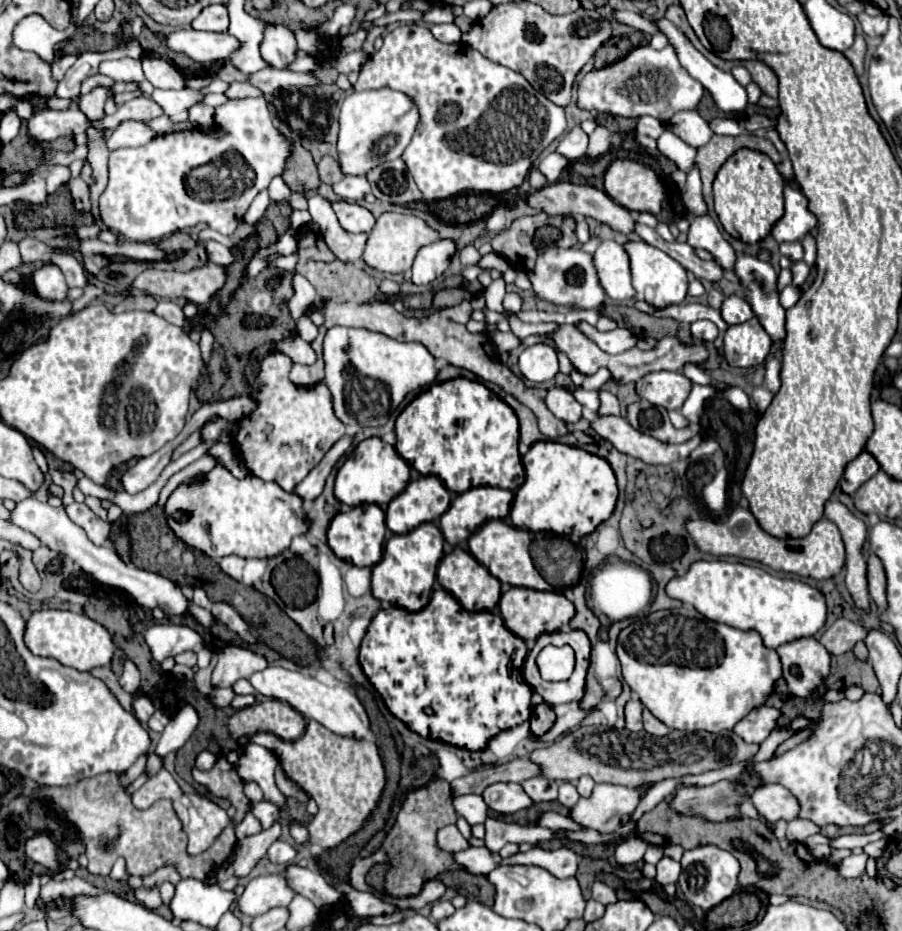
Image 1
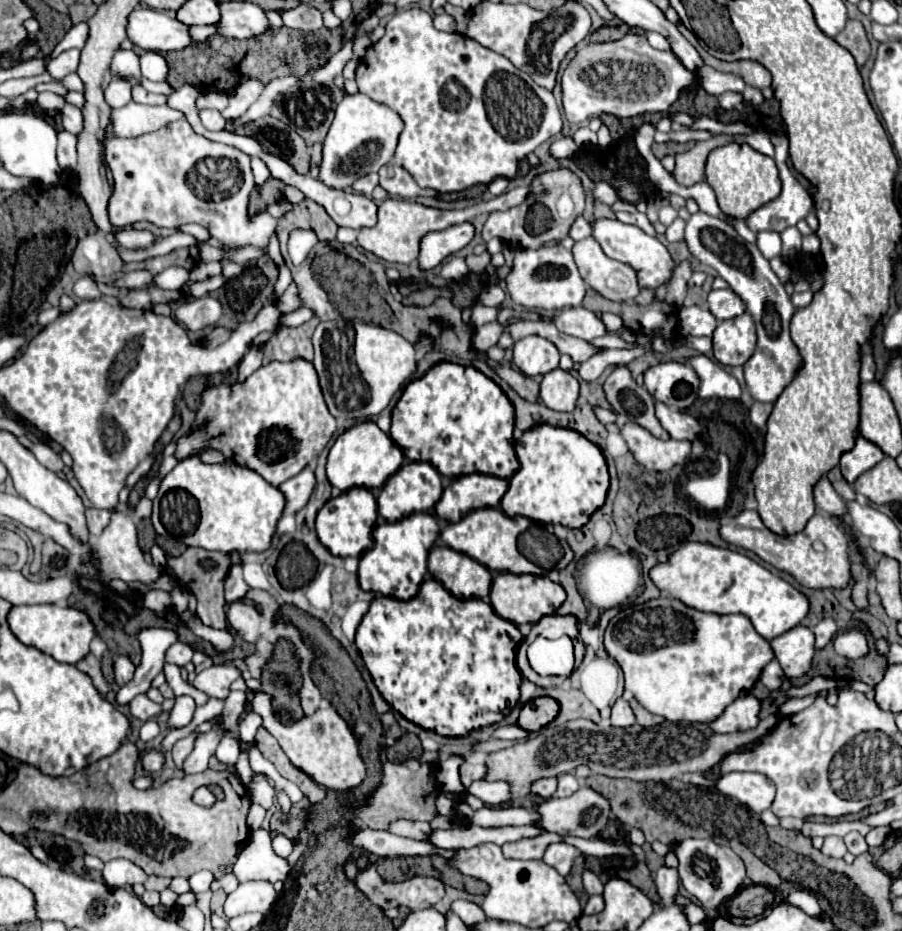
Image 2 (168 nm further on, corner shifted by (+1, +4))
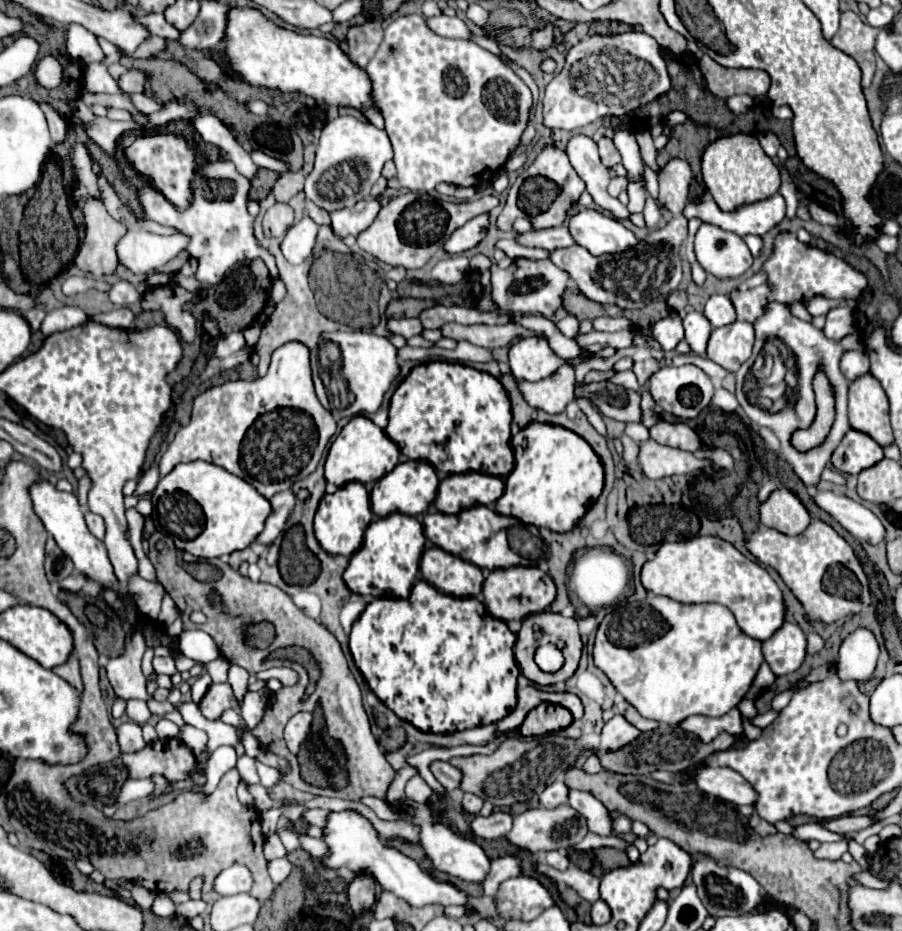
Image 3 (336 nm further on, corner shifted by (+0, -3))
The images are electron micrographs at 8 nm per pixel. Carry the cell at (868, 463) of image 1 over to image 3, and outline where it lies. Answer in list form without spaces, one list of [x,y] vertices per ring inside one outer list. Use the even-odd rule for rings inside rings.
[[[850,430],[832,454],[836,470],[846,474],[860,474],[866,468],[876,466],[884,458],[884,450],[868,434]]]

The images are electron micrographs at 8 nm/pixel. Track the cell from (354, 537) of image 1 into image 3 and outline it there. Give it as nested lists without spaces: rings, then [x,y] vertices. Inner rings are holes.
[[[350,482],[344,488],[338,488],[334,494],[326,494],[320,500],[318,512],[314,516],[314,532],[320,542],[320,546],[328,554],[342,554],[342,556],[352,556],[354,552],[360,550],[364,532],[368,524],[372,522],[372,508],[370,508],[370,496],[360,482]]]

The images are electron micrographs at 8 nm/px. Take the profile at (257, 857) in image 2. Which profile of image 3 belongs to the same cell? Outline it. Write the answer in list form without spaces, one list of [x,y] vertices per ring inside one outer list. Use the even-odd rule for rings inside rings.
[[[236,864],[236,866],[224,870],[216,878],[214,890],[222,896],[232,896],[232,894],[240,894],[240,892],[250,892],[252,882],[254,882],[252,872],[244,864]]]

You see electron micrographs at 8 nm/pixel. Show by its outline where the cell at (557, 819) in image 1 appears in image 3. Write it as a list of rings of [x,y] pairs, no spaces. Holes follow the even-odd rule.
[[[492,812],[486,818],[476,816],[472,822],[472,830],[476,836],[484,840],[502,838],[512,830],[512,816],[508,812]]]

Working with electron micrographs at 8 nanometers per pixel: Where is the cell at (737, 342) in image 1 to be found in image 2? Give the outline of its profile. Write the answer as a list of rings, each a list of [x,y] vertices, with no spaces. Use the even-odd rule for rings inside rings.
[[[749,313],[721,321],[713,333],[713,355],[725,367],[743,365],[755,351],[755,345],[755,323]]]

